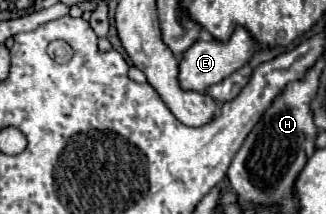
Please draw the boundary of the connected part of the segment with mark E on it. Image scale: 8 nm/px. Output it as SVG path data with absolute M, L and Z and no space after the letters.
M236 27L236 31L232 33L232 37L228 41L204 41L198 39L182 57L180 61L180 85L184 89L192 89L192 91L206 91L210 85L216 85L220 81L224 81L228 75L232 75L234 71L238 71L240 67L244 67L256 49L256 41L254 37L244 29L244 27Z

